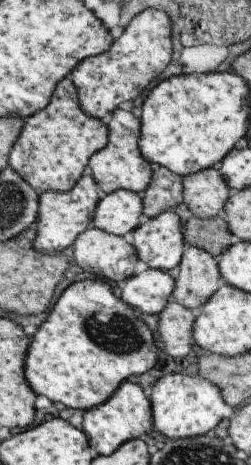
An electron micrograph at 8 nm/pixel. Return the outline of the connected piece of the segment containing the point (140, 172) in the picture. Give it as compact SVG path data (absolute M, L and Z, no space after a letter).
M116 109L112 112L112 118L108 126L108 144L90 158L90 168L94 180L101 188L103 194L110 194L118 189L126 189L134 192L146 190L152 180L151 163L140 152L140 118L132 111Z

